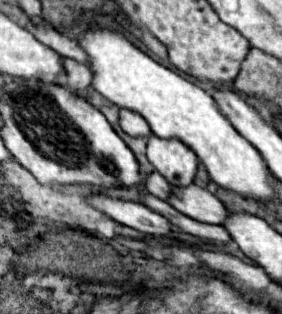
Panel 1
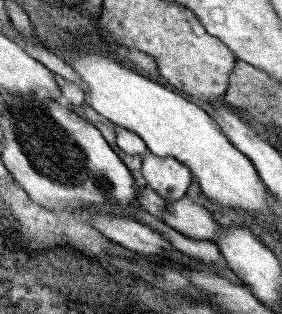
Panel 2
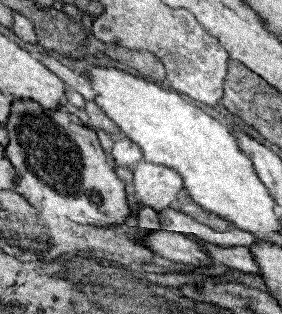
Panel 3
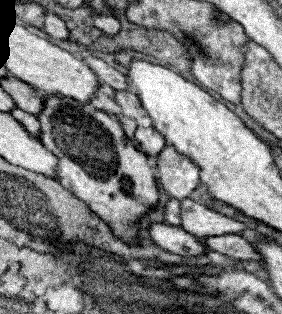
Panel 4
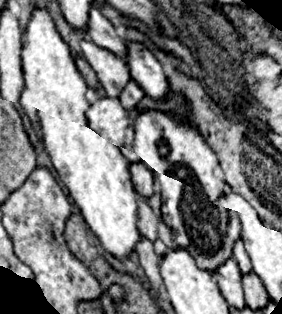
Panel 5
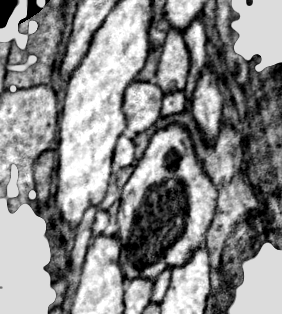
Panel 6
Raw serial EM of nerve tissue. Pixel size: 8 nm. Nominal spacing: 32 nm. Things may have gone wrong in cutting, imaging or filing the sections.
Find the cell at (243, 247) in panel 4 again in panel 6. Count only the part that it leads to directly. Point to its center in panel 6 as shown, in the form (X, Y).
(196, 39)

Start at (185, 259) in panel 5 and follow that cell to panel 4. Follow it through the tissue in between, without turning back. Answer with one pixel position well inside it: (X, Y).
(29, 58)

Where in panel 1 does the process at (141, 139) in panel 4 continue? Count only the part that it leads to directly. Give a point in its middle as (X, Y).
(134, 122)

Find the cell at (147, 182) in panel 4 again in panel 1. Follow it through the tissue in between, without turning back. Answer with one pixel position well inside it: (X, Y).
(58, 139)

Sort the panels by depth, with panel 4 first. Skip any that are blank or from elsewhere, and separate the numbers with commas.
4, 5, 3, 6, 2, 1

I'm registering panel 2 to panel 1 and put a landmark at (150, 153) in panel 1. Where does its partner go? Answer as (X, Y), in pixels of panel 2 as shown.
(145, 168)

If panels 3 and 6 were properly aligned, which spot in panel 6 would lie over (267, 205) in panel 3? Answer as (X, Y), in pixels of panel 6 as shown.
(125, 1)

